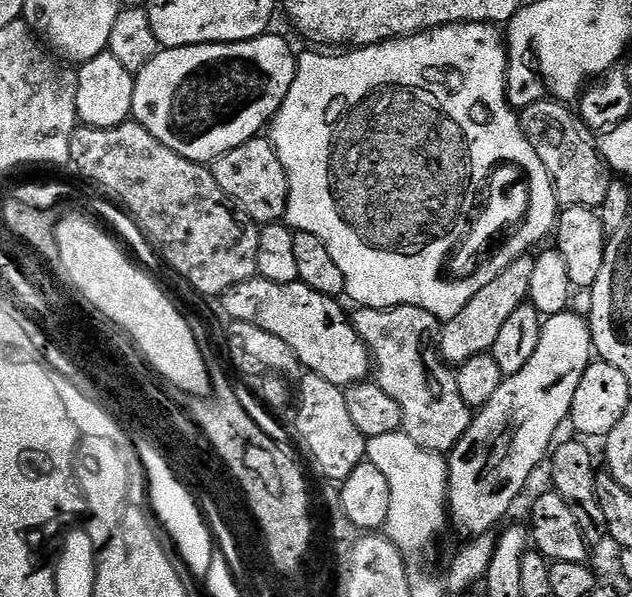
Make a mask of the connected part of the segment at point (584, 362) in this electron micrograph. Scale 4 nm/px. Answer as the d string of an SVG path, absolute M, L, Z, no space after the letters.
M574 311L552 313L543 322L541 339L537 339L537 351L533 351L529 363L525 363L521 371L504 379L493 399L489 399L489 403L485 403L485 407L472 416L469 431L461 435L447 462L449 521L453 529L455 525L457 532L464 533L464 538L474 539L490 534L491 528L514 507L515 500L530 483L535 468L548 460L549 450L556 440L555 432L570 418L577 383L581 383L581 375L585 375L592 360L590 324Z

